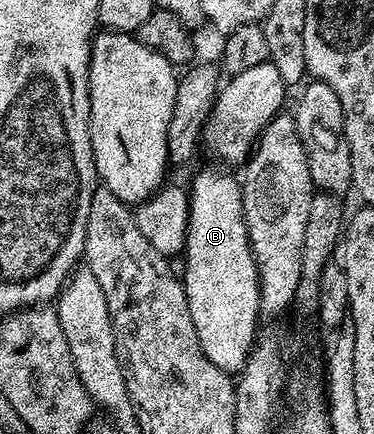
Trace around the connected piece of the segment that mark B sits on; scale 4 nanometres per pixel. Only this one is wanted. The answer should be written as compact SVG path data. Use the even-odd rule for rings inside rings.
M216 168L220 170L200 170L196 174L196 179L193 180L192 186L190 185L190 197L188 200L188 236L184 239L184 248L182 251L183 257L188 257L184 262L184 274L182 270L182 281L184 284L184 291L188 297L190 304L190 317L194 320L194 328L198 332L198 340L202 344L202 352L206 352L206 356L214 364L218 364L218 368L222 368L222 372L236 376L243 371L244 366L248 362L248 356L252 352L256 338L256 322L261 321L260 316L260 277L258 276L258 268L256 261L252 255L250 248L250 236L246 228L246 220L244 219L244 191L241 183L224 168Z

